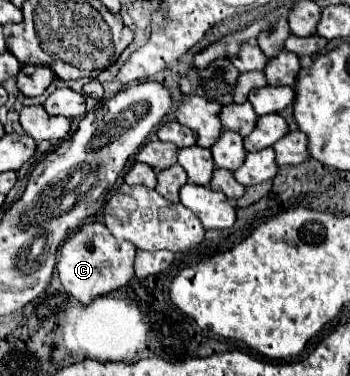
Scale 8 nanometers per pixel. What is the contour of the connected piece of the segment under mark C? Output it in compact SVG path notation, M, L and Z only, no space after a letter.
M94 221L86 223L64 241L56 269L66 293L76 297L80 303L88 305L92 303L92 299L124 287L134 277L134 259L136 247L132 243L118 243L118 239L108 231L104 223Z

